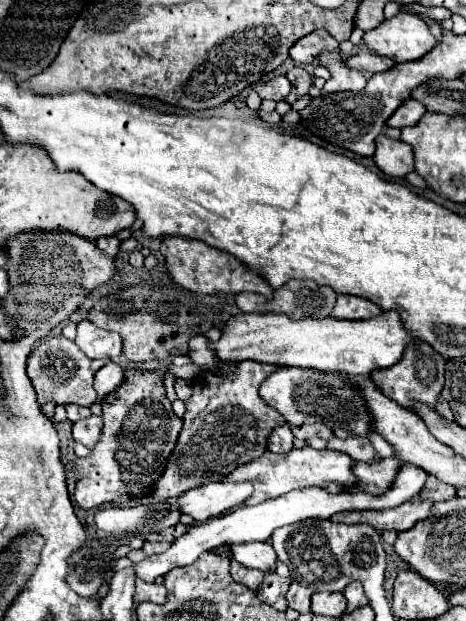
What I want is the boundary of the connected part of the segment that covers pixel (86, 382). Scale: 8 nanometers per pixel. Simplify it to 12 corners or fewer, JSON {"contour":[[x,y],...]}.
{"contour":[[61,334],[39,342],[27,358],[37,402],[93,406],[95,372]]}

